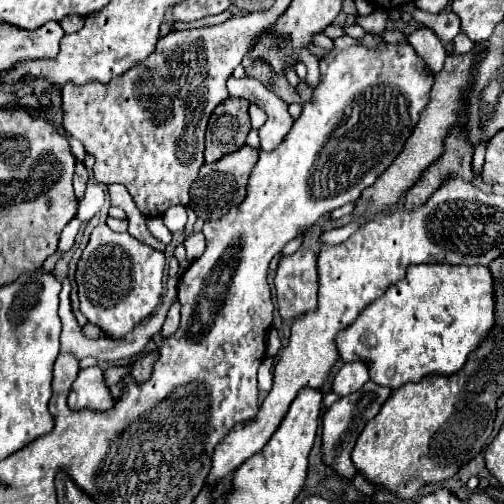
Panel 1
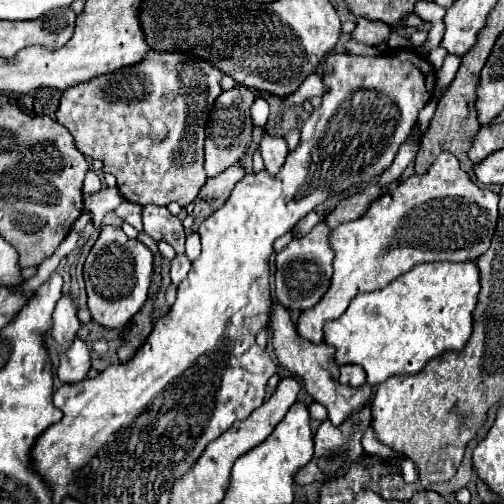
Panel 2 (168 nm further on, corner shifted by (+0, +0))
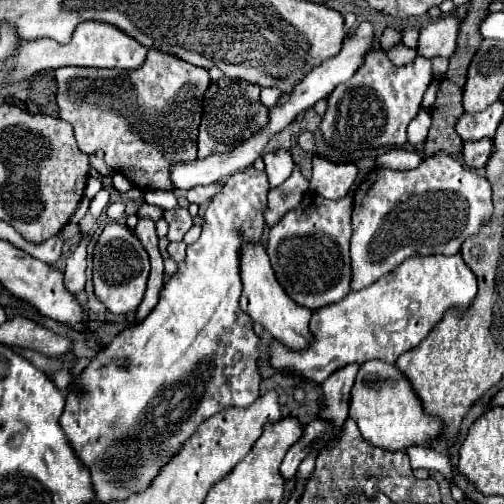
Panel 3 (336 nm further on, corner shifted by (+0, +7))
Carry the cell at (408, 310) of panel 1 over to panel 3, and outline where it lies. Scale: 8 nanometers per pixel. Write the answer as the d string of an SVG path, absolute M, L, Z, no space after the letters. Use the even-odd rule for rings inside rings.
M460 253L450 257L430 255L406 259L392 273L376 281L376 285L348 293L342 301L316 309L310 319L314 343L308 345L306 351L288 351L274 341L270 363L278 369L296 371L318 384L348 363L362 365L370 359L394 363L402 353L418 347L446 311L466 311L472 305L476 291L476 275L464 263Z

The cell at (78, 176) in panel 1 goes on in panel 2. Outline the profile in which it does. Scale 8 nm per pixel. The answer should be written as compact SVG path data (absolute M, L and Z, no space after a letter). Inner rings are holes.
M117 187L101 190L99 194L83 196L84 210L92 212L92 222L100 229L104 216L124 201Z

